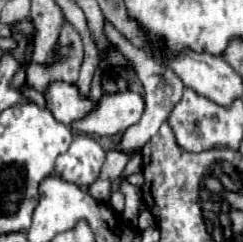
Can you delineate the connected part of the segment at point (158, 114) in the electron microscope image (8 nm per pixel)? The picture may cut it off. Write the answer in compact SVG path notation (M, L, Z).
M105 21L105 35L107 35L107 39L109 39L111 43L115 43L115 45L119 47L119 51L123 51L123 55L131 55L131 59L135 59L135 67L133 67L133 69L137 71L137 77L139 77L139 81L143 83L143 89L145 89L145 113L143 113L141 121L139 121L137 125L131 125L131 127L123 133L121 141L117 143L117 149L121 149L121 151L137 151L137 149L141 149L141 147L159 131L161 123L167 121L167 117L171 115L175 103L179 103L179 99L181 99L185 87L183 87L183 81L179 79L179 75L175 75L167 65L163 65L161 61L157 61L151 53L147 53L147 51L137 49L135 45L131 45L131 41L127 41L127 39L125 39L119 31L115 31L115 27L111 27L111 23L107 23L107 21Z

